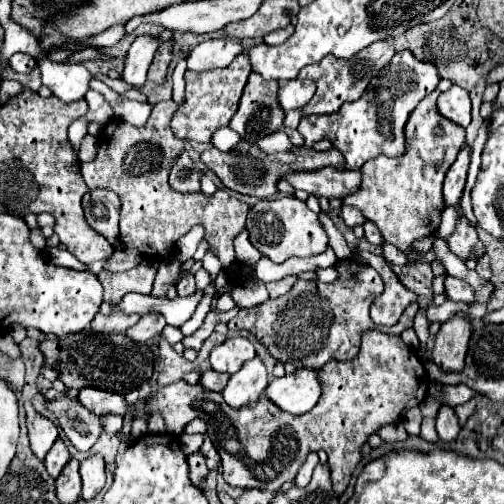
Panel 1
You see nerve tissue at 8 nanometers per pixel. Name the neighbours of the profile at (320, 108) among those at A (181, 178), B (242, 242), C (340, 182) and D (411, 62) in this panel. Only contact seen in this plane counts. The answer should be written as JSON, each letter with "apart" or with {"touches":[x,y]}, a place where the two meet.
{"A":"apart","B":"apart","C":"apart","D":{"touches":[354,100]}}

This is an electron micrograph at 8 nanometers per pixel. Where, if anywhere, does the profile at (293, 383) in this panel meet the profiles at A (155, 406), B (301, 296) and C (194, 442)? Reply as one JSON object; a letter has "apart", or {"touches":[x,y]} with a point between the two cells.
{"A":{"touches":[296,414]},"B":{"touches":[308,369]},"C":"apart"}

